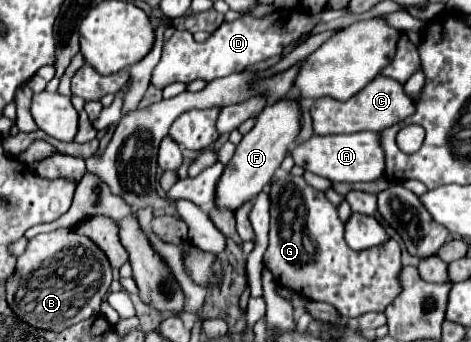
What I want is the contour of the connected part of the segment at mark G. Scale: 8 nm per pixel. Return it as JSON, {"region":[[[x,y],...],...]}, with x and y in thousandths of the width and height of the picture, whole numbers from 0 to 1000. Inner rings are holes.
{"region":[[[603,512],[573,535],[569,547],[573,570],[573,687],[569,687],[569,722],[561,740],[561,775],[577,798],[582,822],[590,833],[616,839],[620,851],[633,851],[658,880],[688,880],[705,892],[713,909],[722,909],[726,927],[752,933],[760,921],[773,921],[781,909],[815,909],[849,857],[849,722],[837,699],[820,711],[820,722],[803,722],[803,734],[752,734],[730,705],[730,652],[718,635],[718,611],[692,582],[684,558],[671,558],[658,547],[645,518]]]}

